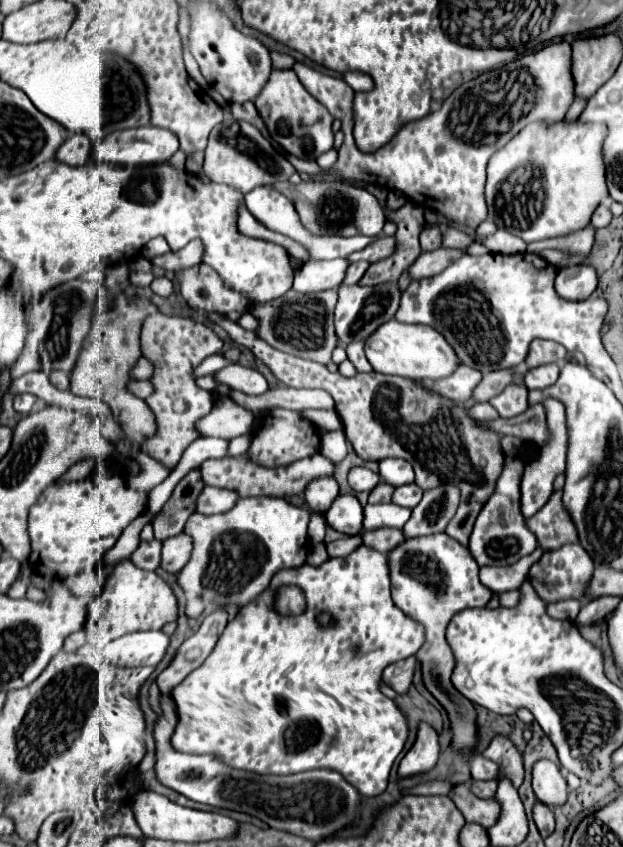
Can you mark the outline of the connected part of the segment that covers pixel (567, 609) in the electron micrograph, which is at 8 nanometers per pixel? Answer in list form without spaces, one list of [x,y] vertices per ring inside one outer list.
[[[556,600],[556,602],[546,602],[546,612],[558,620],[574,620],[580,612],[582,604],[578,600]]]

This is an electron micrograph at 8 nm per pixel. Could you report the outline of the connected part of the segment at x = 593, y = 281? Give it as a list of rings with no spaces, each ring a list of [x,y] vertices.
[[[586,264],[568,266],[558,270],[556,276],[556,292],[566,300],[584,300],[598,286],[598,274],[594,268]]]

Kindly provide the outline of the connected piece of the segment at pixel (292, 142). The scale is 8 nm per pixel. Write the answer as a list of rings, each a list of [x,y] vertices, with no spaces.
[[[274,68],[268,82],[260,90],[260,96],[256,96],[254,104],[258,108],[258,114],[266,122],[272,140],[278,142],[288,154],[304,160],[316,160],[320,154],[332,148],[332,116],[320,102],[314,100],[314,96],[306,92],[294,70]]]

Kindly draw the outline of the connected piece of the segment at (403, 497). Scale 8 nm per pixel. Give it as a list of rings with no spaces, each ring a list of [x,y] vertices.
[[[404,484],[400,488],[394,490],[392,494],[392,502],[398,506],[406,506],[406,508],[414,508],[424,492],[420,492],[420,488],[416,484]]]

